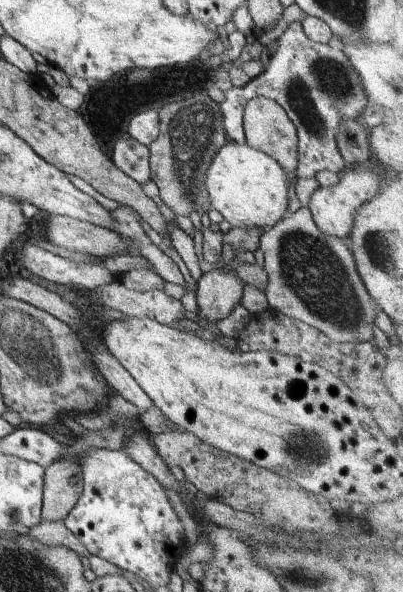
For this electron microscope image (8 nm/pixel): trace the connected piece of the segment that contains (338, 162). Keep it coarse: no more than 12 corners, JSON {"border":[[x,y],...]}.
{"border":[[291,23],[264,71],[225,91],[228,139],[273,99],[298,133],[297,178],[348,165],[342,121],[361,123],[366,94],[339,48]]}

